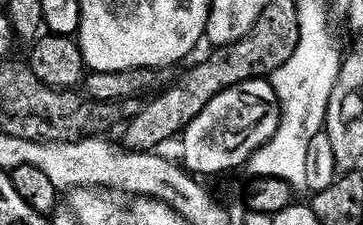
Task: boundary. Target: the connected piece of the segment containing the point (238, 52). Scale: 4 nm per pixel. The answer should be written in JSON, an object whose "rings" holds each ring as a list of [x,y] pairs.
{"rings":[[[244,36],[236,44],[219,46],[217,53],[212,60],[204,61],[188,73],[186,85],[174,87],[164,92],[152,103],[148,102],[141,108],[138,116],[131,118],[125,126],[123,145],[129,152],[153,152],[158,149],[158,145],[170,140],[174,135],[179,136],[187,126],[202,113],[209,102],[217,97],[222,90],[231,89],[232,87],[252,79],[248,75],[248,59],[244,59],[244,45],[248,47],[248,36]]]}

